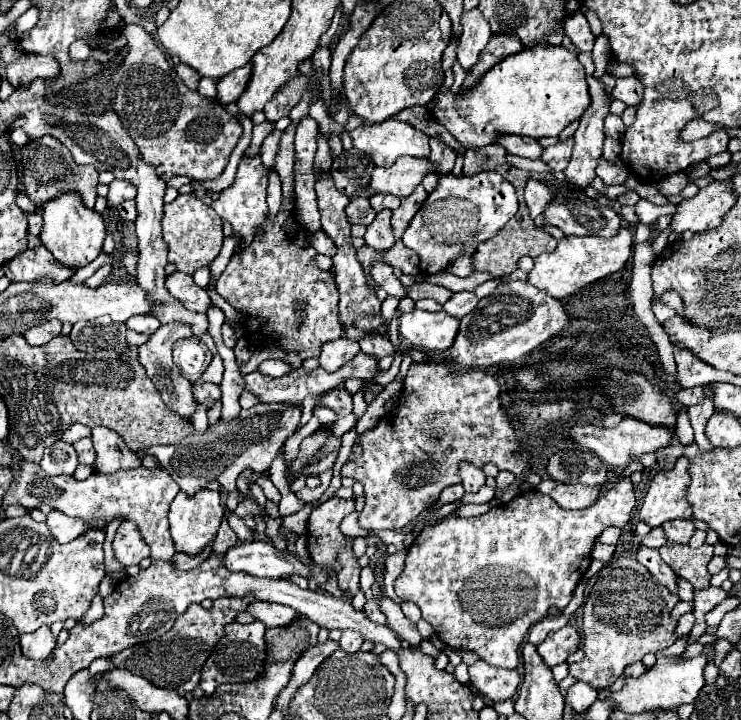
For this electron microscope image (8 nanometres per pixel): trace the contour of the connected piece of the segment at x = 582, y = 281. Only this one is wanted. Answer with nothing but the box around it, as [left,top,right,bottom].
[528,227,632,297]

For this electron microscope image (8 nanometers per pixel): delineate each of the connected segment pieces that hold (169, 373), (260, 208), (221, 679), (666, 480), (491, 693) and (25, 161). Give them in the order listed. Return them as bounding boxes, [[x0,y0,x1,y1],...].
[[138,321,198,419],[212,155,268,254],[200,621,266,695],[640,457,692,527],[468,661,520,701],[18,135,98,209]]

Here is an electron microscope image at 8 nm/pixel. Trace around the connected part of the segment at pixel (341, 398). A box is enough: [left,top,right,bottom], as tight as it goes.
[316,387,352,415]

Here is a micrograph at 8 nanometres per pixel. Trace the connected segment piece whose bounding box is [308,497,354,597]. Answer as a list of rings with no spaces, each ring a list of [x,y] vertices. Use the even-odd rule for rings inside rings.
[[[330,497],[324,501],[318,509],[310,513],[310,527],[308,527],[308,551],[312,555],[312,561],[318,565],[324,565],[326,569],[332,569],[332,581],[324,585],[324,591],[332,593],[334,597],[344,597],[344,591],[336,583],[334,573],[334,559],[340,553],[342,547],[350,545],[354,537],[348,537],[340,531],[340,523],[346,515],[354,511],[354,501],[350,499],[338,499]]]

